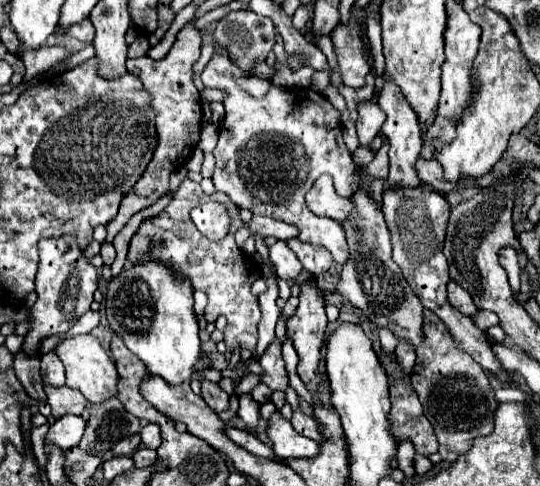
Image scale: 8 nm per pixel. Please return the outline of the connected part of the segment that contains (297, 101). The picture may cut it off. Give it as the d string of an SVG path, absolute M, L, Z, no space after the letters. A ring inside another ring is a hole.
M216 44L212 60L202 72L206 88L226 90L226 118L220 126L220 140L214 150L216 168L212 174L214 186L226 192L238 208L248 208L252 214L270 216L288 222L300 230L300 242L320 244L330 250L334 262L344 264L348 244L342 226L308 210L304 194L322 174L332 174L336 192L351 198L358 188L358 168L352 162L350 150L342 140L340 112L318 92L270 88L264 98L252 98L234 80L248 76L230 58L224 46Z

